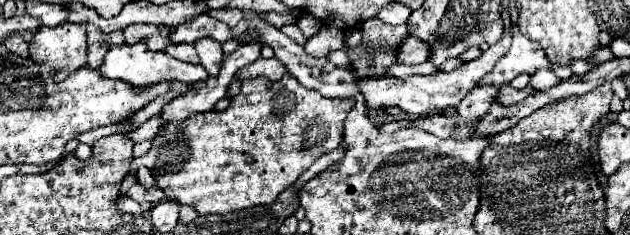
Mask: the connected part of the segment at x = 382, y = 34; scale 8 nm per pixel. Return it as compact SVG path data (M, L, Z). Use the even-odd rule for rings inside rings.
M379 18L363 22L363 44L351 48L349 58L357 76L383 76L385 68L395 64L395 46L407 36L407 26L391 26Z

